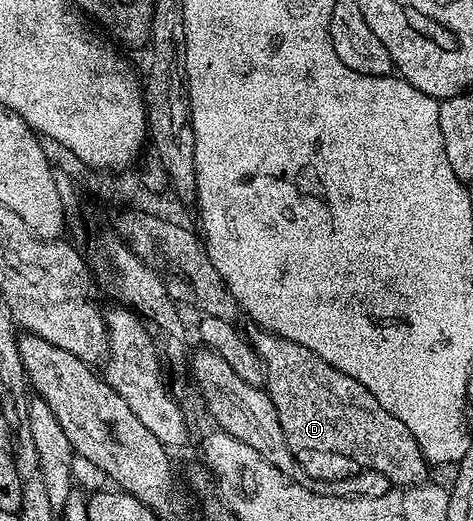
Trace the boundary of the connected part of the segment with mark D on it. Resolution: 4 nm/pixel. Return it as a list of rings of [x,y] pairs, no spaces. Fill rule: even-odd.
[[[257,325],[251,328],[248,338],[262,358],[264,390],[276,409],[288,449],[309,475],[317,479],[344,479],[356,471],[375,471],[384,473],[384,477],[388,477],[390,484],[396,487],[415,487],[427,482],[428,464],[416,437],[408,425],[404,425],[400,417],[392,417],[392,413],[388,413],[388,409],[384,409],[384,405],[380,405],[380,401],[376,401],[376,397],[372,397],[372,393],[360,385],[360,381],[348,377],[348,373],[340,373],[340,369],[328,365],[324,357],[312,353],[312,349],[296,341],[263,331]]]

